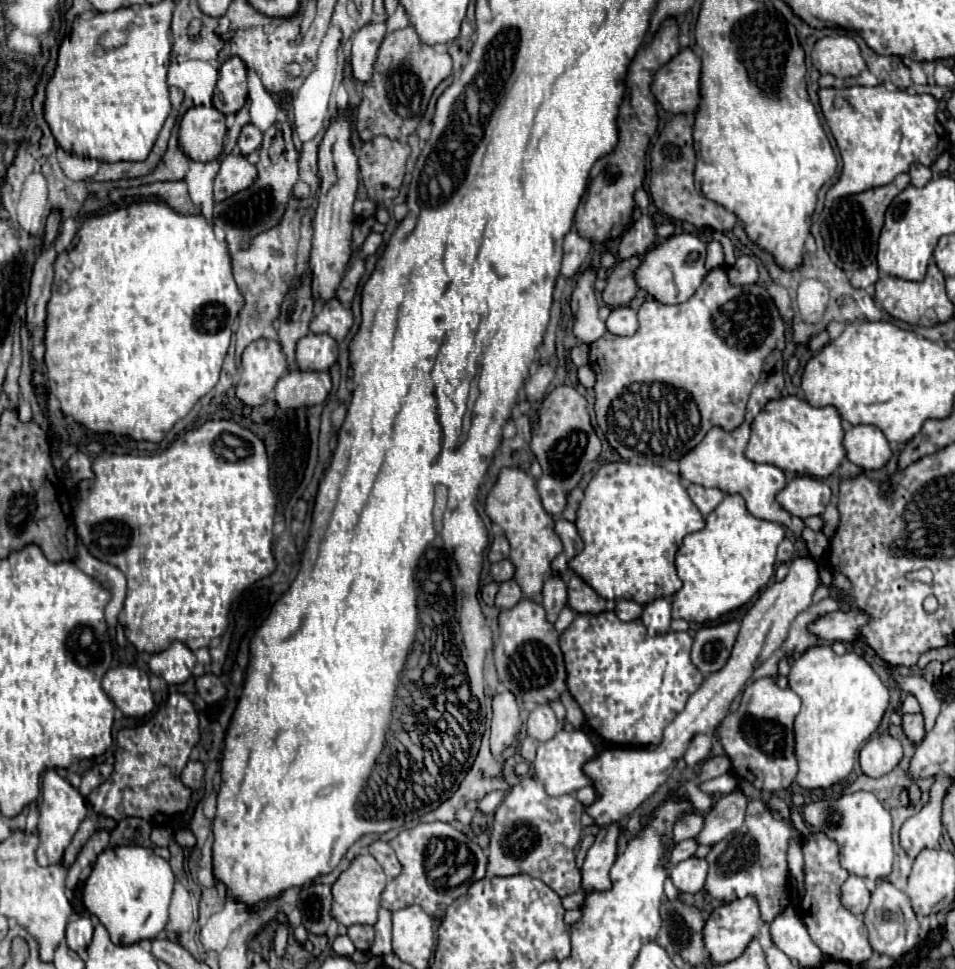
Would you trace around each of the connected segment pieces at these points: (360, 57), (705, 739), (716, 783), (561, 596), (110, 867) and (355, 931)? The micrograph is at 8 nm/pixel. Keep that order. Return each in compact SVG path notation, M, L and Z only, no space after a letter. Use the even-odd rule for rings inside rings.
M368 23L364 25L364 29L356 33L356 37L352 37L350 65L356 83L368 83L372 79L372 69L384 33L386 33L386 23Z
M696 735L696 737L692 739L686 755L684 755L686 765L694 767L696 763L706 761L706 759L712 755L712 747L714 747L714 745L712 745L712 737L710 737L710 735Z
M728 773L722 775L722 777L716 777L716 779L704 781L704 783L700 785L700 789L702 789L704 793L730 793L730 791L734 791L734 787L736 787L736 781L734 781L734 777L730 777Z
M550 575L544 583L542 595L544 595L544 609L548 613L548 621L554 623L558 613L566 605L566 583L562 575Z
M122 845L106 849L98 861L94 863L94 869L84 885L84 905L86 909L100 919L100 923L108 929L110 939L114 945L134 945L144 939L152 941L156 939L166 923L168 923L168 905L174 891L174 873L162 857L158 857L150 847L136 847L136 845Z
M352 925L348 929L348 937L352 939L352 943L356 945L358 951L368 953L368 949L374 941L374 927L372 925Z

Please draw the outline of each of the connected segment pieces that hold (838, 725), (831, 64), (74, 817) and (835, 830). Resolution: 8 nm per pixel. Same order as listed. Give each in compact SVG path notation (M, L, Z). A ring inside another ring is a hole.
M828 645L810 647L794 661L788 675L788 687L802 699L802 709L794 719L794 755L798 761L796 783L802 789L826 789L848 777L860 747L878 729L888 707L890 693L862 655L848 651L840 657Z
M832 35L832 37L822 37L820 41L816 41L816 45L812 49L812 63L822 75L830 73L830 75L842 77L842 79L844 77L858 77L860 71L866 69L866 63L860 55L860 47L848 35Z
M54 769L46 771L44 779L42 779L42 803L40 803L40 821L38 821L40 845L36 851L36 859L39 865L56 865L62 861L66 847L70 845L78 825L86 819L86 815L88 815L88 803L80 795L80 791L74 789Z
M858 791L852 795L844 795L840 799L834 801L816 801L804 807L804 821L816 829L816 831L824 831L828 833L828 837L832 837L838 845L840 845L840 863L842 867L850 873L850 875L858 875L858 877L868 877L872 881L882 879L890 875L892 871L892 861L894 861L894 847L892 847L892 819L888 809L882 807L882 803L866 791Z

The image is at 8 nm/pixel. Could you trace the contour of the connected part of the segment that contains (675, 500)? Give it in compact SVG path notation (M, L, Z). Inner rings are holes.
M618 461L602 465L584 489L584 499L576 511L576 529L584 541L584 549L568 561L568 567L604 599L630 599L646 605L658 597L672 597L682 587L676 575L674 555L684 535L704 529L704 517L690 501L680 475L672 475L656 465Z

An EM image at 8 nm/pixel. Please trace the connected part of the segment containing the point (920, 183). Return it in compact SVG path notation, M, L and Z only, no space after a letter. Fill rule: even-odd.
M910 165L910 177L912 177L912 185L914 187L924 187L930 179L932 179L932 173L926 165Z

